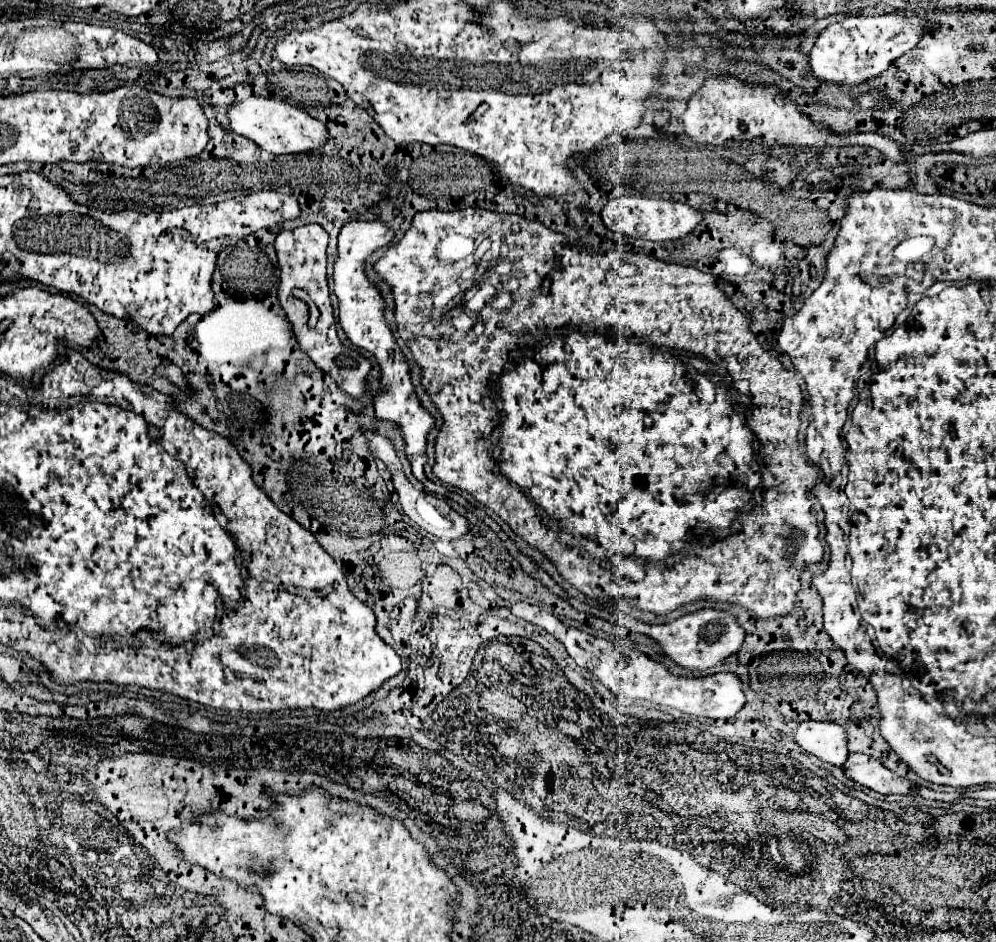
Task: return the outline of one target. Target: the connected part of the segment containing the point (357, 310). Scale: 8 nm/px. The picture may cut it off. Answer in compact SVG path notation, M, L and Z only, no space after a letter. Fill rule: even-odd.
M350 221L342 227L340 235L338 235L338 259L334 263L334 293L338 297L338 307L340 307L340 327L344 329L346 337L350 339L350 343L354 347L360 347L364 351L368 351L380 365L380 385L382 385L382 393L374 397L374 415L380 421L388 421L392 425L398 427L398 431L404 437L404 455L410 461L412 467L412 475L432 493L438 495L446 495L448 499L464 505L466 509L470 509L478 519L482 519L486 525L494 523L482 509L472 507L462 495L452 493L448 487L438 485L428 481L428 477L424 475L424 463L426 463L426 435L434 425L434 419L428 411L424 411L420 407L420 401L414 395L414 387L410 383L410 371L408 365L402 357L402 353L398 351L398 345L394 343L394 337L384 321L384 301L378 293L378 289L370 283L370 279L364 273L362 263L366 261L366 257L388 245L394 237L394 231L388 229L386 225L382 225L380 221Z

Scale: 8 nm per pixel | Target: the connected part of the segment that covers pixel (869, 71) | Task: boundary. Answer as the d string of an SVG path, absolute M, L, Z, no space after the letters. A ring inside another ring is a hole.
M888 13L876 17L838 17L838 21L828 25L818 35L810 51L810 71L822 83L834 83L852 89L878 77L884 69L890 67L894 59L910 51L926 31L930 31L930 27L922 19L914 15L904 17L902 13Z

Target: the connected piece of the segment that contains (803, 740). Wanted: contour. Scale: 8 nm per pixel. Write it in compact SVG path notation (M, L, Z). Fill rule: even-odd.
M804 721L798 725L794 733L796 745L800 745L806 753L816 755L820 761L842 765L848 757L846 747L846 731L836 723L820 723L820 721Z

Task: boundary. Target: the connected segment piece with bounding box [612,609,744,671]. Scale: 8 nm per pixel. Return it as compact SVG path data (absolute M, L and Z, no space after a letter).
M700 609L696 613L682 615L672 623L650 625L648 629L642 629L642 621L632 619L632 617L622 617L622 615L612 617L612 623L618 625L620 629L648 635L650 639L654 639L660 645L660 653L664 657L668 657L672 663L676 663L684 669L690 669L690 671L706 671L706 669L720 665L730 655L738 653L738 649L744 641L744 629L736 625L736 619L730 613L716 611L716 609Z

